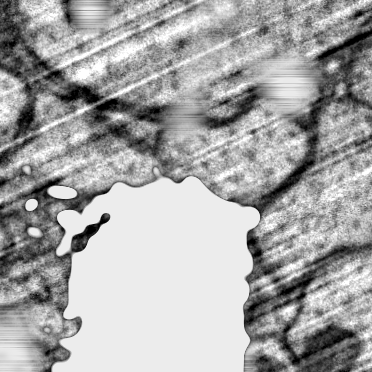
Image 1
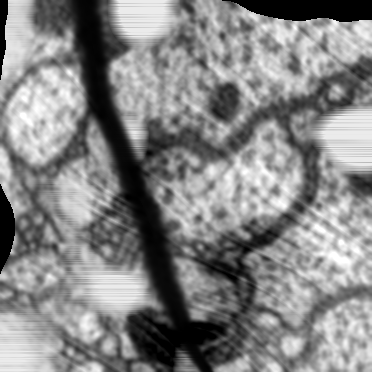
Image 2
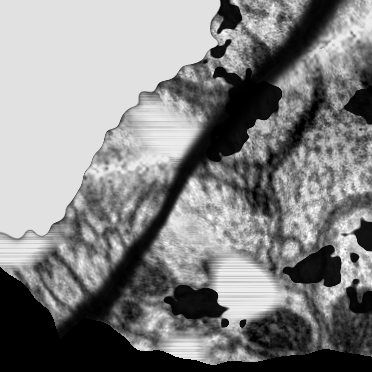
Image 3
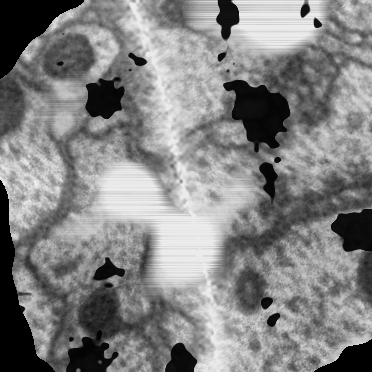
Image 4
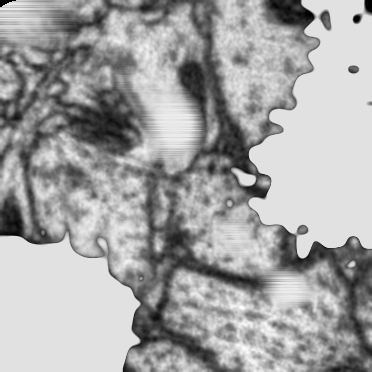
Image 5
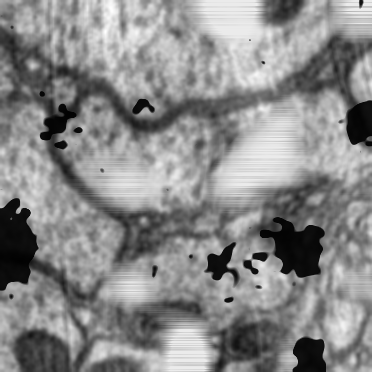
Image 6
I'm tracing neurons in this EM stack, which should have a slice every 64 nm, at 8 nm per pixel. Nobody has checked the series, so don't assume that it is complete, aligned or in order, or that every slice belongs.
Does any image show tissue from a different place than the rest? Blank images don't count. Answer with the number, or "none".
none

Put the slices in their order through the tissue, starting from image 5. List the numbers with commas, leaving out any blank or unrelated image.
5, 1, 6, 3, 2, 4

